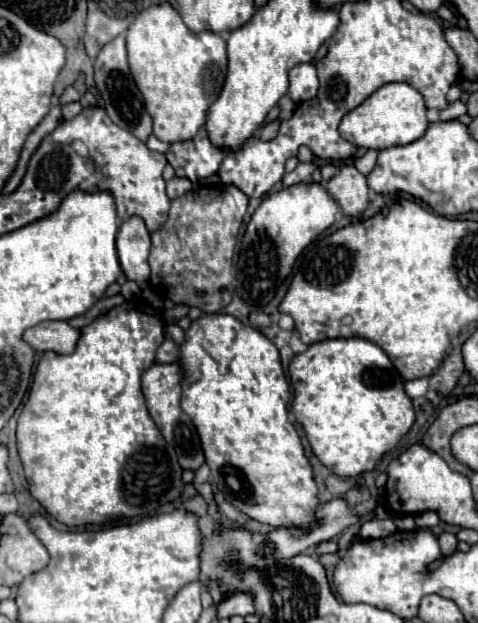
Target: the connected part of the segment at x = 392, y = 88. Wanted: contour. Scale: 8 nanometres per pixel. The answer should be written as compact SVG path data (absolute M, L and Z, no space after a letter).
M387 83L341 119L339 133L349 143L365 149L381 151L395 145L407 145L421 137L429 127L425 111L425 101L417 89L407 83Z

